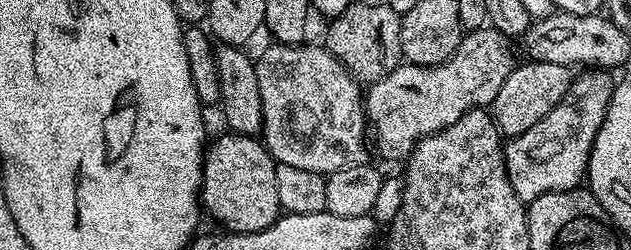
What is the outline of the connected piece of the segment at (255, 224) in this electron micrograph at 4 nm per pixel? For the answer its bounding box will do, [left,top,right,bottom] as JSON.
[201,132,283,233]

